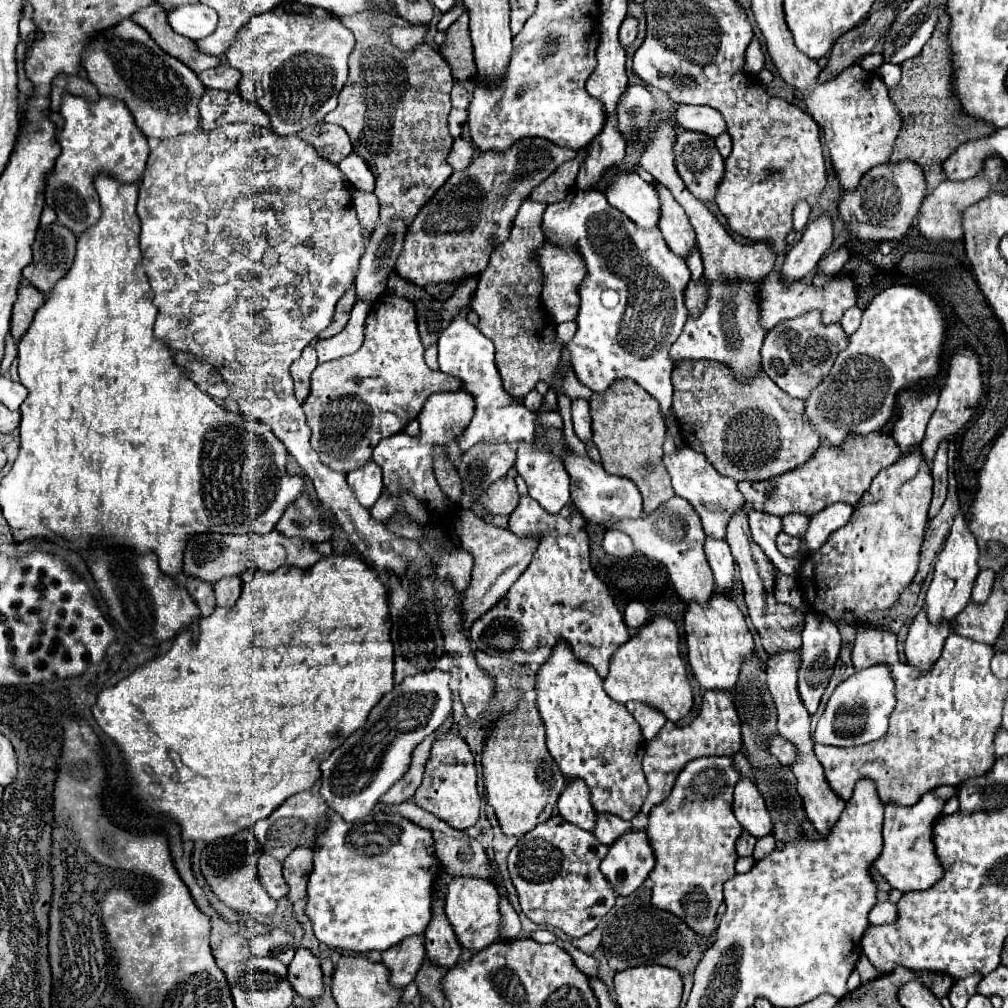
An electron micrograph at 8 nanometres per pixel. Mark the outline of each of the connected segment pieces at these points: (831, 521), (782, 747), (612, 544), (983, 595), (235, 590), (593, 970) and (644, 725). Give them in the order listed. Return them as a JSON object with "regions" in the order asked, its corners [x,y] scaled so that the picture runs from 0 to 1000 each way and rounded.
{"regions":[[[[830,499],[830,501],[818,503],[814,509],[807,511],[801,531],[799,531],[803,547],[805,549],[811,547],[826,527],[830,527],[844,515],[844,509],[846,509],[846,503],[834,503],[834,499]]],[[[769,729],[769,731],[765,733],[763,745],[767,747],[767,751],[771,751],[771,755],[773,755],[775,759],[785,759],[785,757],[789,755],[789,751],[791,751],[789,741],[787,741],[781,733],[777,733],[775,729]]],[[[602,527],[598,533],[598,545],[610,553],[624,553],[630,547],[626,535],[616,527]]],[[[975,564],[971,570],[969,570],[969,576],[967,576],[967,582],[965,582],[965,596],[967,598],[977,598],[981,594],[981,588],[985,584],[985,576],[987,576],[987,568],[983,564]]],[[[223,572],[211,580],[215,602],[229,602],[239,590],[239,574],[237,572]]],[[[555,934],[555,938],[568,949],[568,953],[570,953],[570,957],[580,965],[583,969],[592,969],[594,965],[594,957],[592,957],[592,953],[588,951],[588,949],[584,949],[584,947],[580,947],[580,945],[576,945],[574,941],[570,941],[566,936],[563,936],[563,934]]],[[[624,695],[624,697],[620,697],[620,701],[624,703],[624,707],[636,719],[638,731],[642,735],[648,733],[654,727],[654,723],[660,719],[660,715],[662,715],[660,709],[654,703],[648,703],[646,699],[640,699],[640,697],[634,697],[634,695]]]]}

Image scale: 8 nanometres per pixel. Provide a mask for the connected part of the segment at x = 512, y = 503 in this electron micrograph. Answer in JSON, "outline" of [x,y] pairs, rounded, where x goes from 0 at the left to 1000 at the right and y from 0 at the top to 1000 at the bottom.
{"outline":[[[501,471],[491,477],[479,491],[479,499],[487,511],[507,511],[515,501],[515,489],[509,471]]]}

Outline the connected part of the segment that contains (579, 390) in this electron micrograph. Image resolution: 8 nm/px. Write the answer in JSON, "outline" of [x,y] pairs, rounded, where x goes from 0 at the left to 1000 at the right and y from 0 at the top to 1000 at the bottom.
{"outline":[[[521,197],[509,219],[507,233],[501,241],[487,251],[483,267],[475,273],[473,289],[465,305],[475,313],[473,326],[491,340],[491,360],[499,376],[499,386],[507,394],[521,394],[535,378],[541,378],[551,390],[584,396],[584,388],[572,378],[568,366],[555,368],[559,342],[553,340],[553,320],[539,309],[535,297],[537,291],[537,267],[531,261],[531,247],[539,241],[537,219],[543,201]]]}

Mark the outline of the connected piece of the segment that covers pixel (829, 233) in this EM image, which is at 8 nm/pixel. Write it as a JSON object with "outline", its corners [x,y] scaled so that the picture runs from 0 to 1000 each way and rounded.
{"outline":[[[814,213],[811,219],[803,221],[795,239],[785,245],[779,255],[777,267],[773,269],[777,283],[785,283],[789,279],[807,273],[814,255],[822,249],[826,241],[826,225],[820,213]]]}

